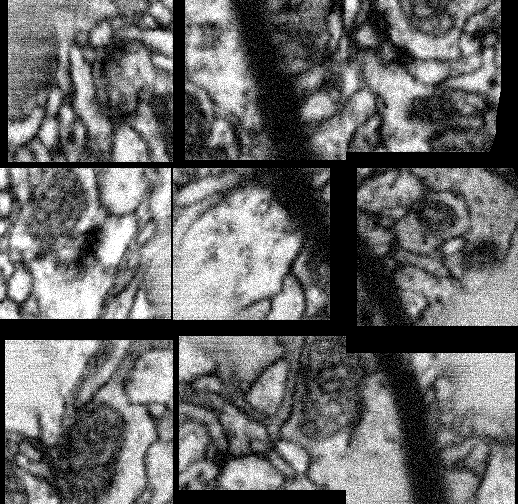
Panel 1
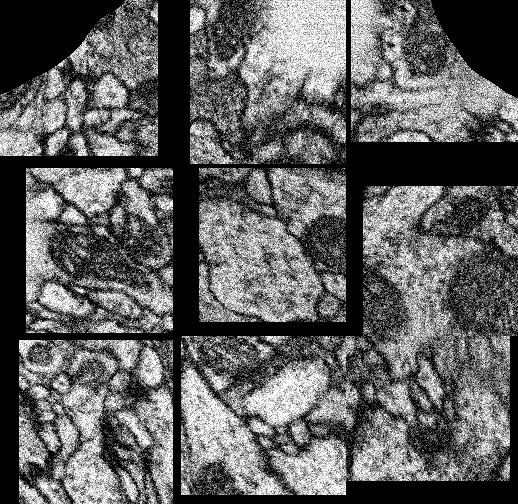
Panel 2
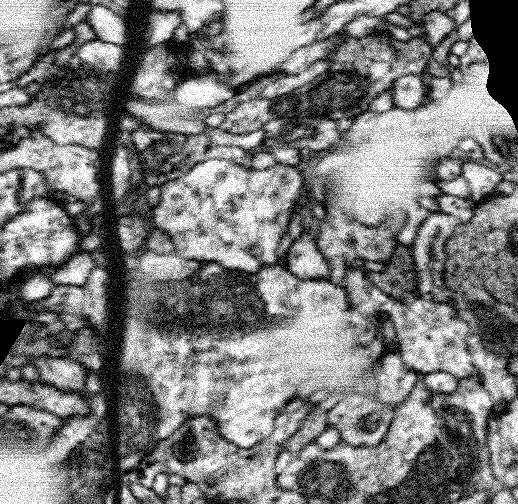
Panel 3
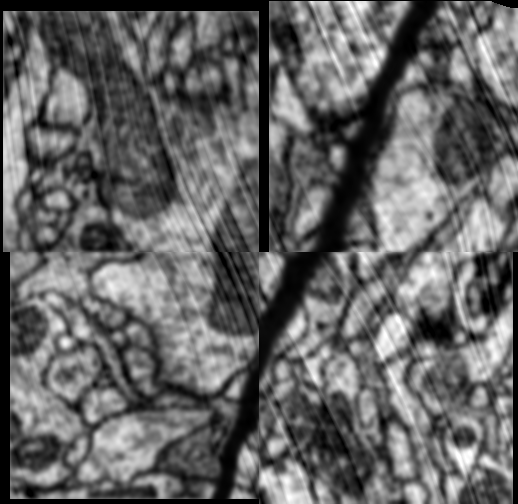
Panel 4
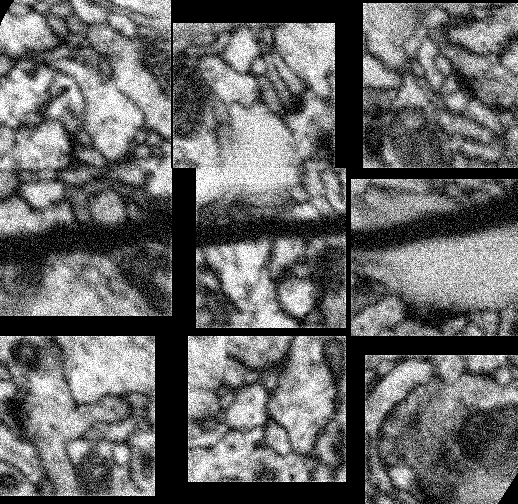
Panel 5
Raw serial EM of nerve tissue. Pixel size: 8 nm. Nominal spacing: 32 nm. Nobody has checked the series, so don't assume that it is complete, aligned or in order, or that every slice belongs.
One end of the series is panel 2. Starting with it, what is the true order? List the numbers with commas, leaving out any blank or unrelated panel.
2, 4, 3, 5, 1

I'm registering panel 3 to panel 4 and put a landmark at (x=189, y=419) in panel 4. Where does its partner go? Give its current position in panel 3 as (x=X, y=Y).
(x=366, y=296)

